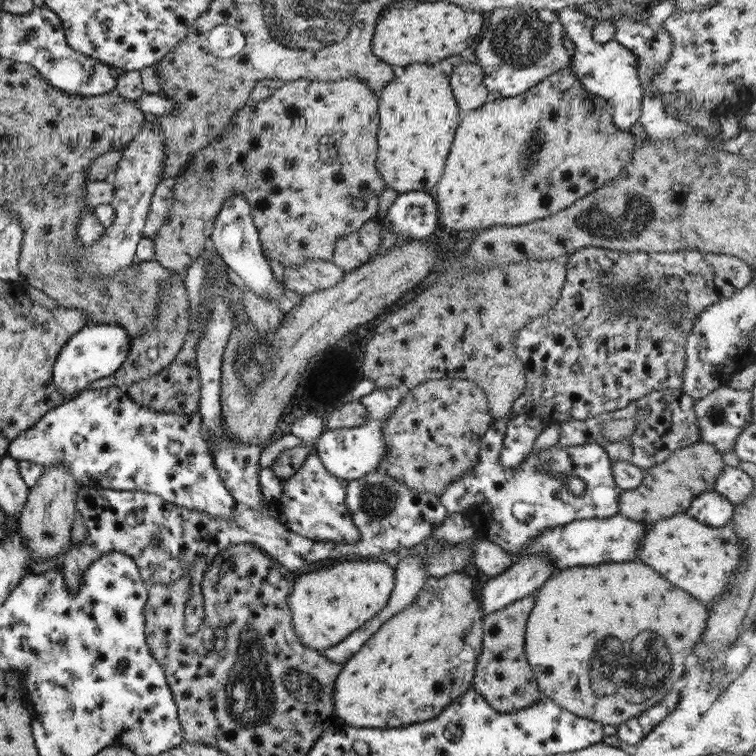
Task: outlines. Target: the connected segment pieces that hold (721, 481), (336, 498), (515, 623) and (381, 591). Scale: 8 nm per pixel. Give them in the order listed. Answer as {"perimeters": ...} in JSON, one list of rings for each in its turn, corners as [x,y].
{"perimeters":[[[[724,465],[721,474],[715,478],[713,488],[717,494],[727,498],[732,506],[737,506],[751,496],[753,480],[741,469]]],[[[315,453],[307,455],[291,478],[279,479],[281,498],[274,507],[285,517],[285,528],[312,541],[355,543],[359,538],[358,528],[355,528],[344,505],[347,482],[331,476]]],[[[535,592],[527,594],[483,617],[481,648],[475,662],[471,686],[495,712],[507,714],[541,700],[542,692],[524,655],[525,625],[535,602]]],[[[365,558],[340,560],[328,566],[323,566],[320,570],[301,574],[290,585],[289,596],[287,596],[287,607],[291,611],[293,632],[303,646],[313,650],[324,651],[335,646],[351,632],[365,624],[367,620],[371,620],[387,604],[393,586],[393,569],[382,559],[376,562],[374,560],[367,561]]]]}

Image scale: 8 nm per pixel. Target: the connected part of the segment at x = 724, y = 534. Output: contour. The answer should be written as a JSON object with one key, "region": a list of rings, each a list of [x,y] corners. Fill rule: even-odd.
{"region":[[[685,513],[647,523],[637,550],[641,562],[705,607],[717,602],[730,588],[741,564],[739,535],[729,523],[720,527],[705,526]]]}

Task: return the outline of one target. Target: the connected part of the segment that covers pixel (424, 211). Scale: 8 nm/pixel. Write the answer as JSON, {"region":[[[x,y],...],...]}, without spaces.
{"region":[[[430,192],[397,193],[383,219],[377,219],[381,230],[391,231],[400,242],[427,239],[437,228],[438,210]]]}

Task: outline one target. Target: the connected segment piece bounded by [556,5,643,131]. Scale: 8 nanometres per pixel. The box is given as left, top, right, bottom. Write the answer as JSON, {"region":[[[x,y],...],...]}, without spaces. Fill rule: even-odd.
{"region":[[[565,6],[556,14],[563,24],[567,39],[573,44],[570,67],[575,79],[583,85],[583,89],[597,95],[611,108],[612,121],[617,129],[629,130],[634,122],[638,122],[643,95],[637,79],[637,56],[613,39],[605,43],[593,41],[591,30],[599,22],[599,17],[585,14],[583,7]]]}

